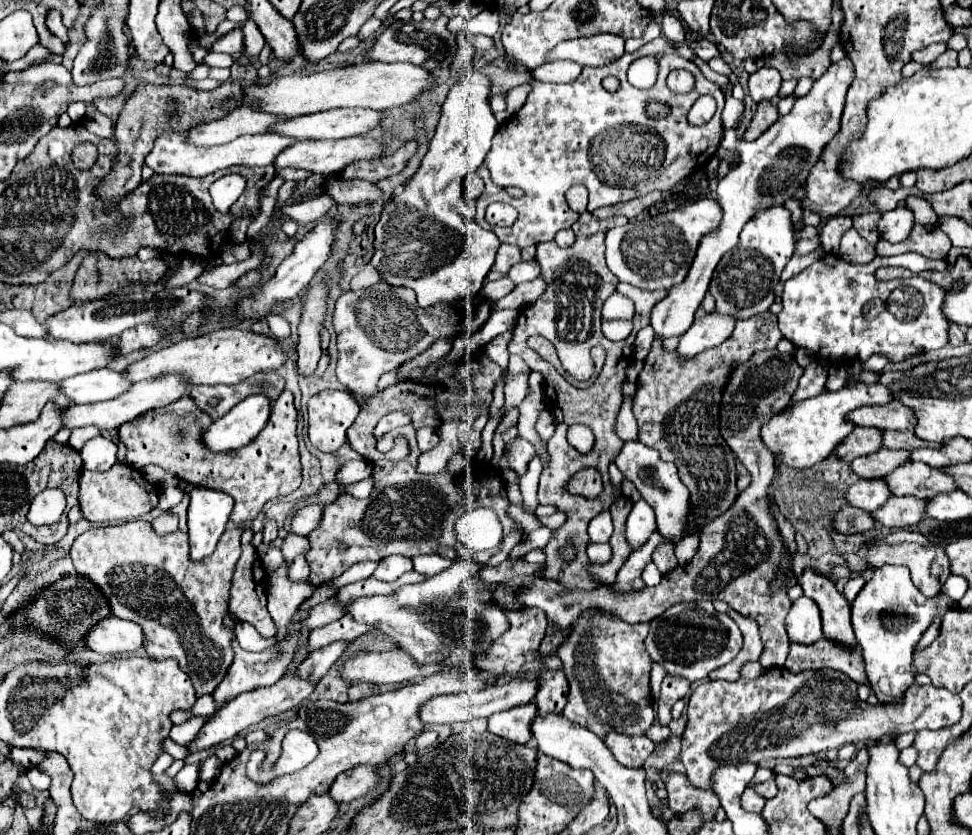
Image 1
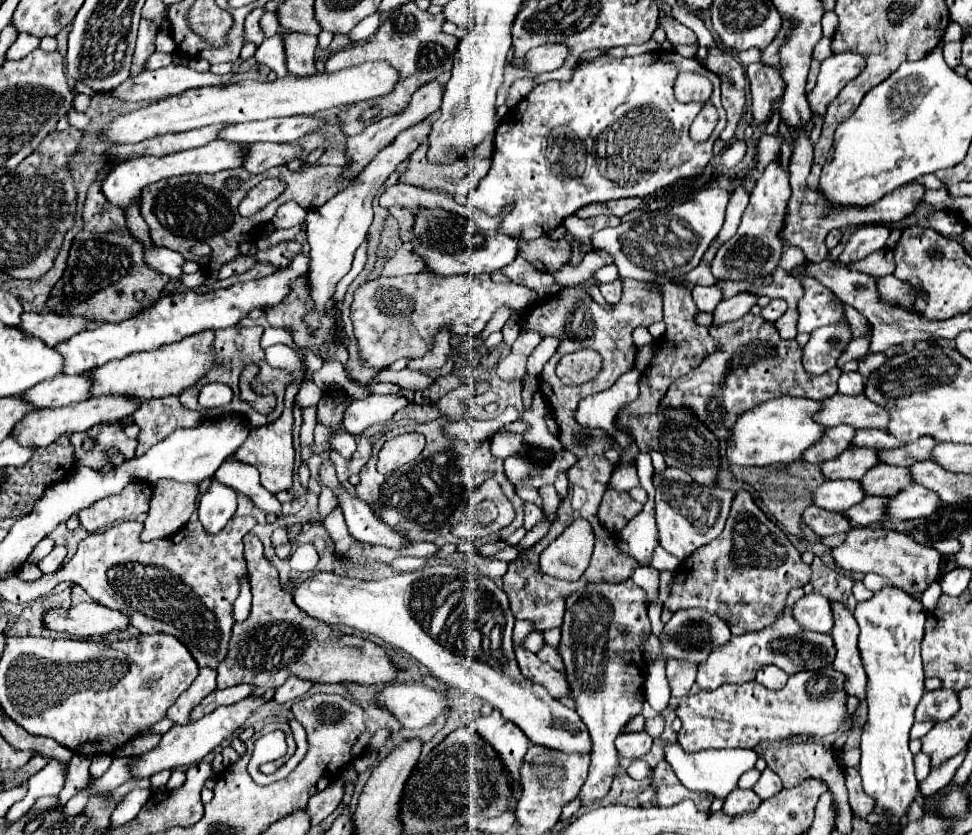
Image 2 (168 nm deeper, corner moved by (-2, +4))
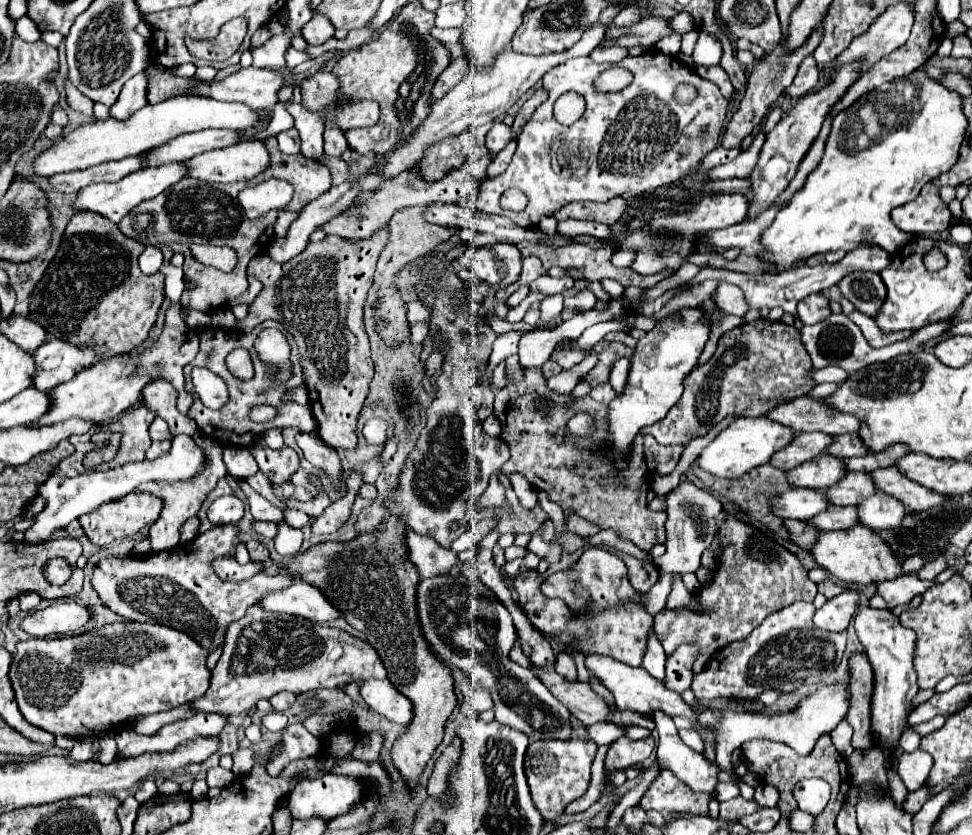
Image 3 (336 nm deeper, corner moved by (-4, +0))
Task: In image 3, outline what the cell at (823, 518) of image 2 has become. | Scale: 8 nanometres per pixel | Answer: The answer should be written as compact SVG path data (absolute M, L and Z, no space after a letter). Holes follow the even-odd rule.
M786 520L784 522L788 532L790 532L790 540L794 544L798 544L800 548L808 548L808 546L814 546L814 542L818 540L818 530L814 530L814 526L802 522L802 520Z

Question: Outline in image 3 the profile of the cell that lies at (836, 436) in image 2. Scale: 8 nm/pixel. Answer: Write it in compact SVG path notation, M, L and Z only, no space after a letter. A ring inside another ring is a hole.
M810 432L810 434L798 434L798 438L794 438L794 442L790 446L786 446L786 450L780 450L778 454L774 454L774 462L770 462L776 468L782 470L792 470L796 466L800 466L802 462L808 462L810 458L820 456L822 452L826 452L826 448L832 444L834 436L822 434L822 432Z

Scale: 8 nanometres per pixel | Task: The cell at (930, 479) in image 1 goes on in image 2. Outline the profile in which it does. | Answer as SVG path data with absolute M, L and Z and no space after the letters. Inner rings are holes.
M876 464L864 478L860 480L860 486L866 490L866 496L892 496L900 492L904 486L912 484L908 468L888 466L888 464Z

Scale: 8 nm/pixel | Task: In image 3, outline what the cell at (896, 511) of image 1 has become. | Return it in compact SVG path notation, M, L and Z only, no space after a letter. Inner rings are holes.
M830 506L830 510L824 510L822 514L808 520L808 524L816 526L818 530L846 530L858 526L858 506Z

